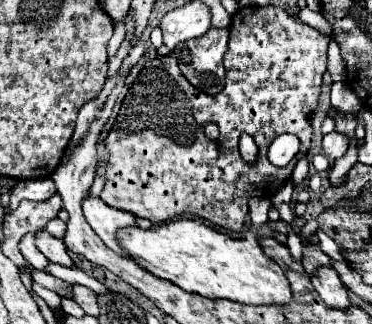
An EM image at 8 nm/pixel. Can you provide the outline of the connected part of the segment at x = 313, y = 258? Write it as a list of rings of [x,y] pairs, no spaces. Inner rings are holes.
[[[307,243],[303,247],[303,267],[305,267],[305,271],[309,275],[315,275],[321,265],[329,265],[329,263],[331,263],[331,259],[321,251],[319,245]]]

